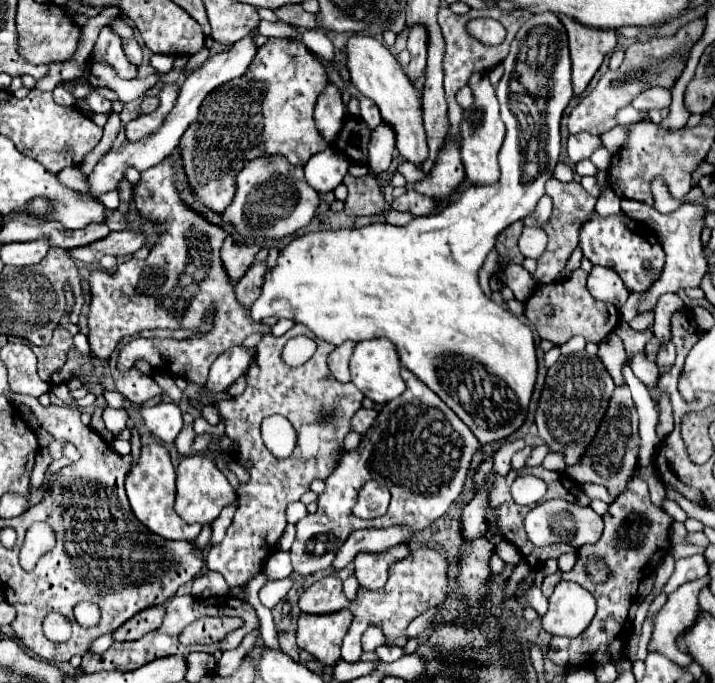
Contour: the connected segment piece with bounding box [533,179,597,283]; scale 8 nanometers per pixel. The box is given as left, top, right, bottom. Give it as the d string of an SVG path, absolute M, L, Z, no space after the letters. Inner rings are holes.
M549 179L547 195L553 199L553 213L551 213L549 221L543 225L543 231L547 233L549 243L547 243L543 255L537 259L537 271L533 273L533 279L537 283L553 283L557 279L557 275L565 269L567 259L571 257L573 249L579 243L579 231L583 227L583 221L589 221L593 217L591 213L597 202L597 199L593 199L577 181L561 183L557 179Z

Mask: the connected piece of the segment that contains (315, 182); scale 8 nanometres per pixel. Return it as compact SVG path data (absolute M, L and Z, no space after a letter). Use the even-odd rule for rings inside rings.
M327 147L323 153L311 157L305 165L305 181L317 193L333 191L345 177L349 167L349 159L343 157L335 147Z

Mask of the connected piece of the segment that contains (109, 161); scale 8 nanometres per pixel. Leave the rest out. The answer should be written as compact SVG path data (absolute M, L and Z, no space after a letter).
M247 35L243 41L237 41L229 49L225 49L225 51L209 57L209 61L203 67L199 67L191 75L187 75L187 81L181 87L181 93L179 93L179 99L177 99L175 107L171 109L171 113L165 117L165 123L155 133L151 133L149 137L143 137L139 141L125 141L119 149L107 151L97 161L95 169L89 173L89 187L91 187L89 193L91 193L91 197L99 197L101 193L117 189L119 181L125 177L125 171L129 167L135 167L137 171L145 171L145 169L149 169L153 165L159 165L165 157L169 157L175 151L175 147L179 145L179 139L185 133L185 129L195 121L199 105L203 103L203 97L207 93L211 93L215 87L219 87L219 85L223 85L223 83L227 83L231 79L243 77L243 73L251 65L251 59L255 57L255 53L257 53L255 35Z

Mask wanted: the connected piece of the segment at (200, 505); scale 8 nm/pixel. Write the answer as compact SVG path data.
M187 455L181 457L181 463L177 467L177 501L175 501L175 511L185 523L213 523L221 509L235 499L235 491L229 485L227 477L215 467L215 461L205 455Z

